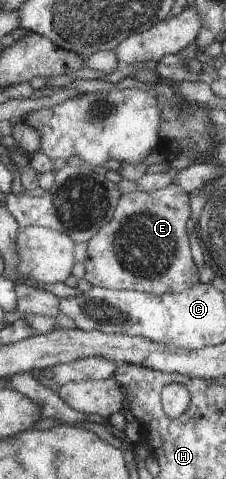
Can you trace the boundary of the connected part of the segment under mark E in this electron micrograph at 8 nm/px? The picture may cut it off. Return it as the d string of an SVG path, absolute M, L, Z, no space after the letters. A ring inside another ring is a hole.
M168 184L151 193L135 190L121 194L111 219L86 241L87 249L83 279L96 288L108 290L135 290L150 294L179 293L195 286L198 271L189 253L187 243L187 219L189 219L189 197L177 185Z

